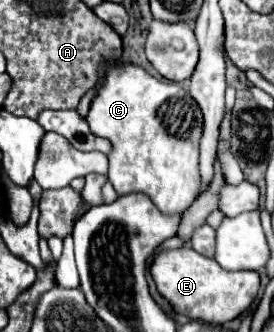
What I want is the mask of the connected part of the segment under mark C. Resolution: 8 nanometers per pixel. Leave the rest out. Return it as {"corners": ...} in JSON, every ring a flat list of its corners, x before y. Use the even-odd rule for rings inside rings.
{"corners":[[116,64,106,72,102,88,98,88,96,98,92,100,90,112,86,116,90,130,96,136,108,138,114,146,108,156,108,180,112,182,118,196,144,192,152,202,162,210,162,214,182,214,192,206,200,192,200,170,198,170,198,138,202,138,202,110,186,90,176,82,160,82,150,76,146,70,132,64]]}

